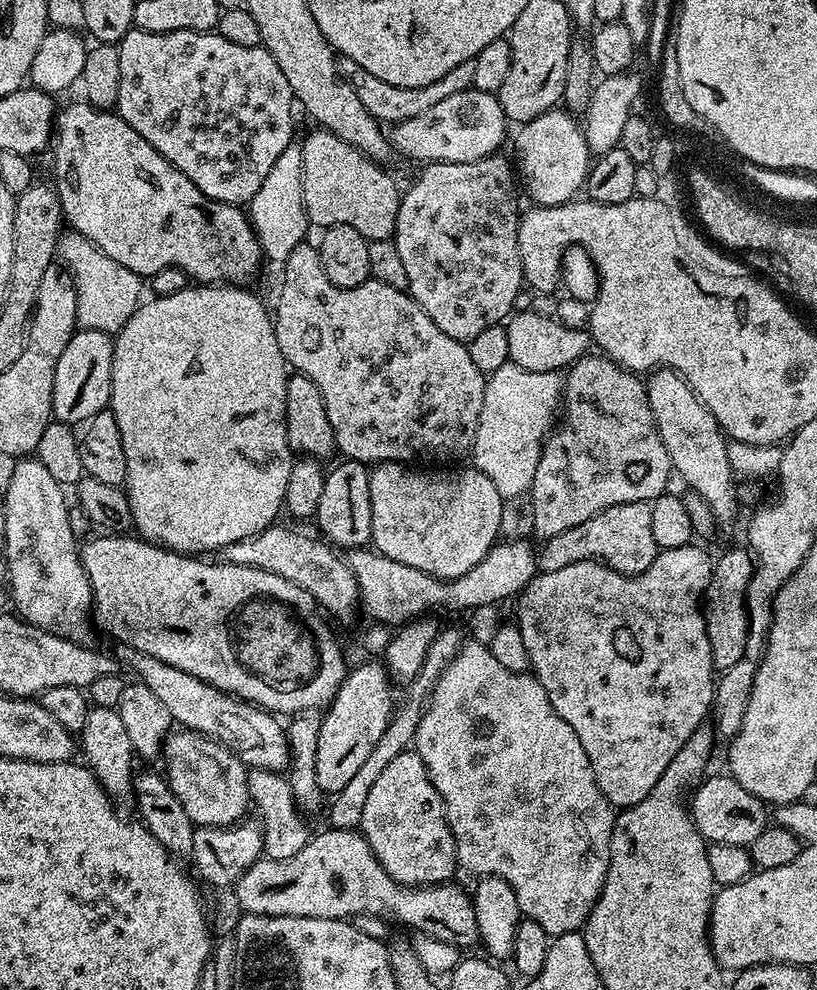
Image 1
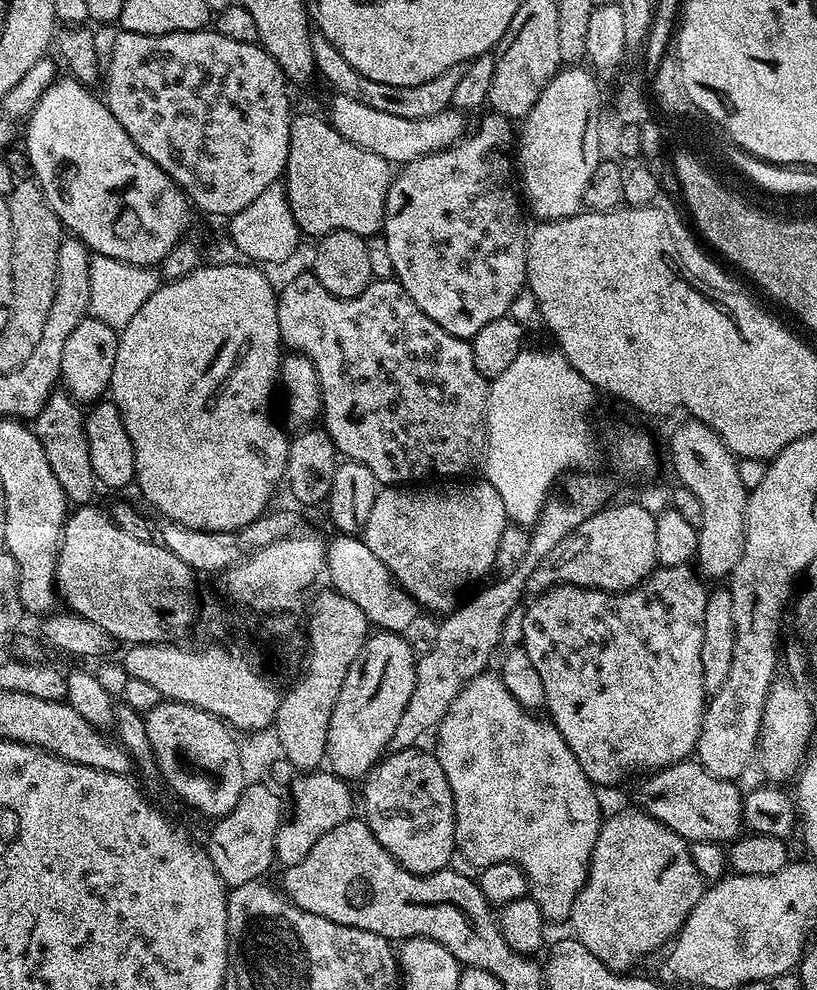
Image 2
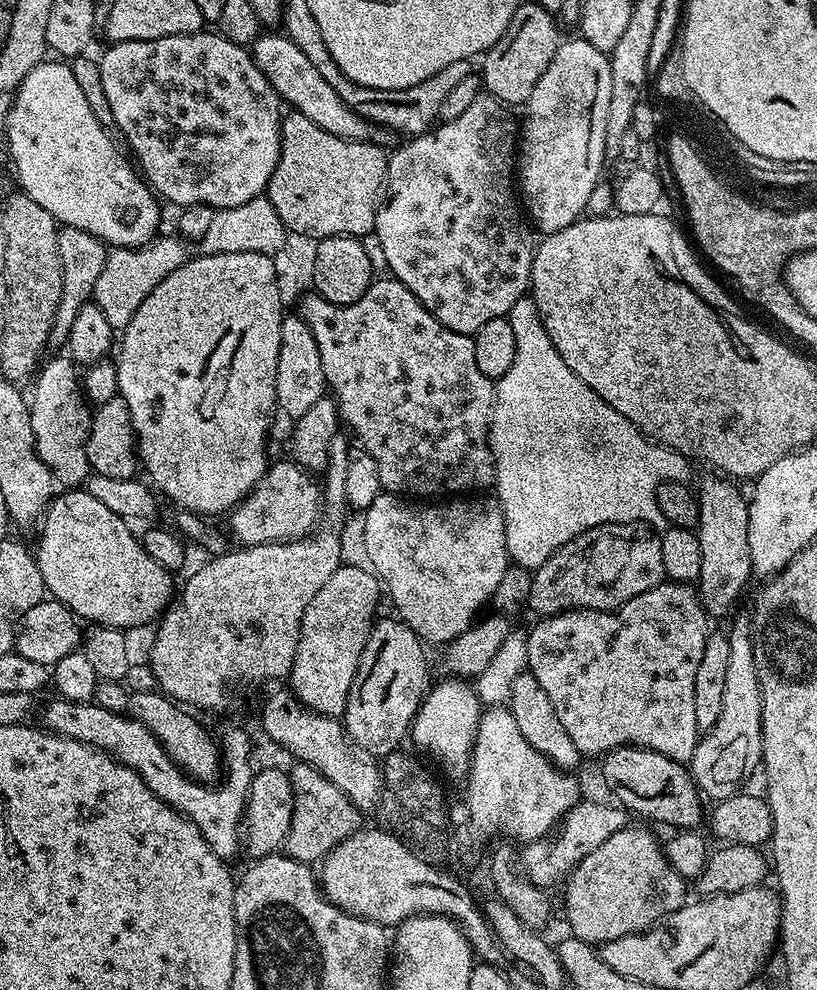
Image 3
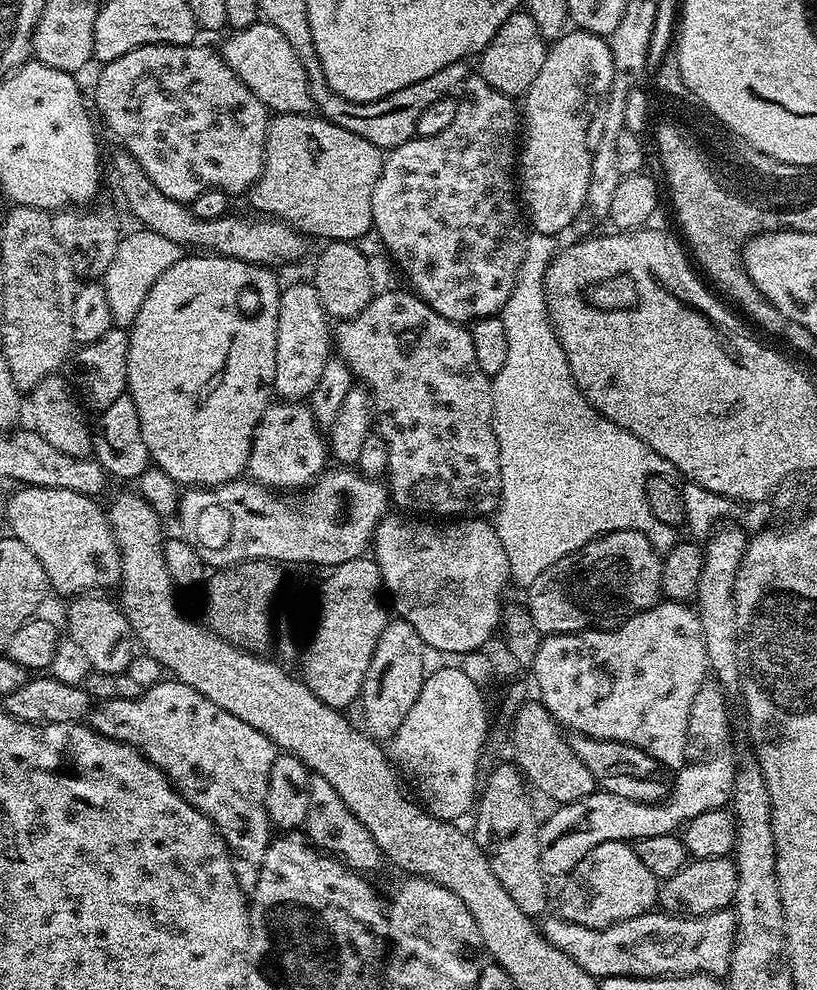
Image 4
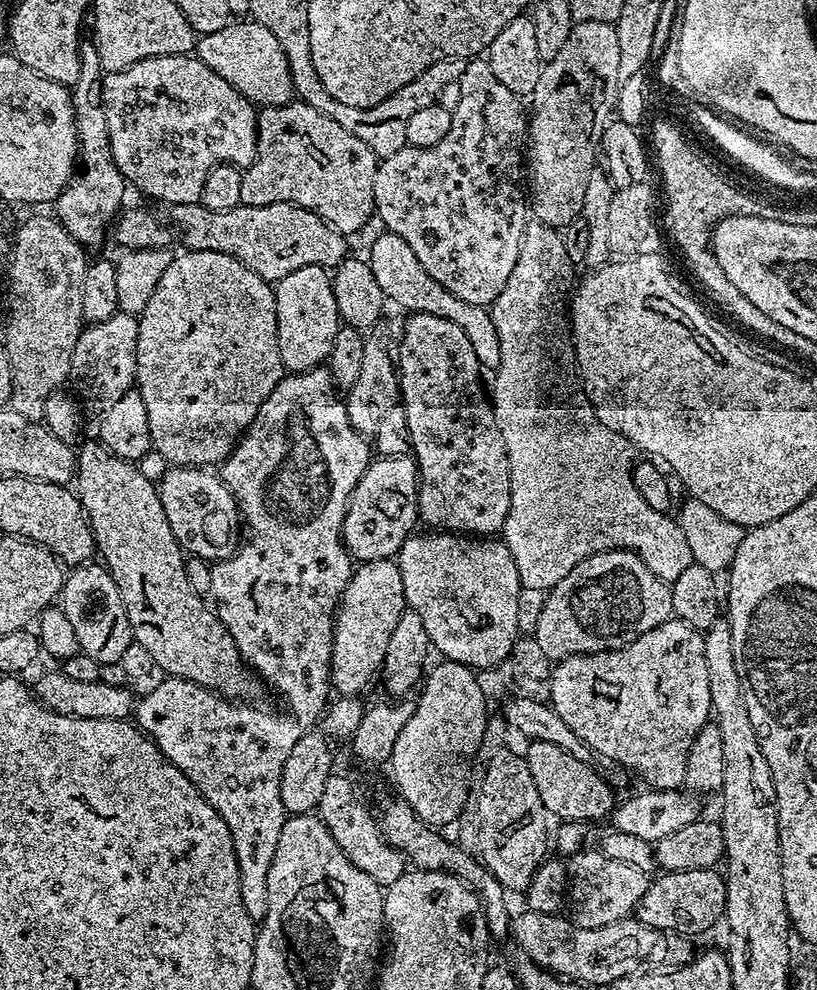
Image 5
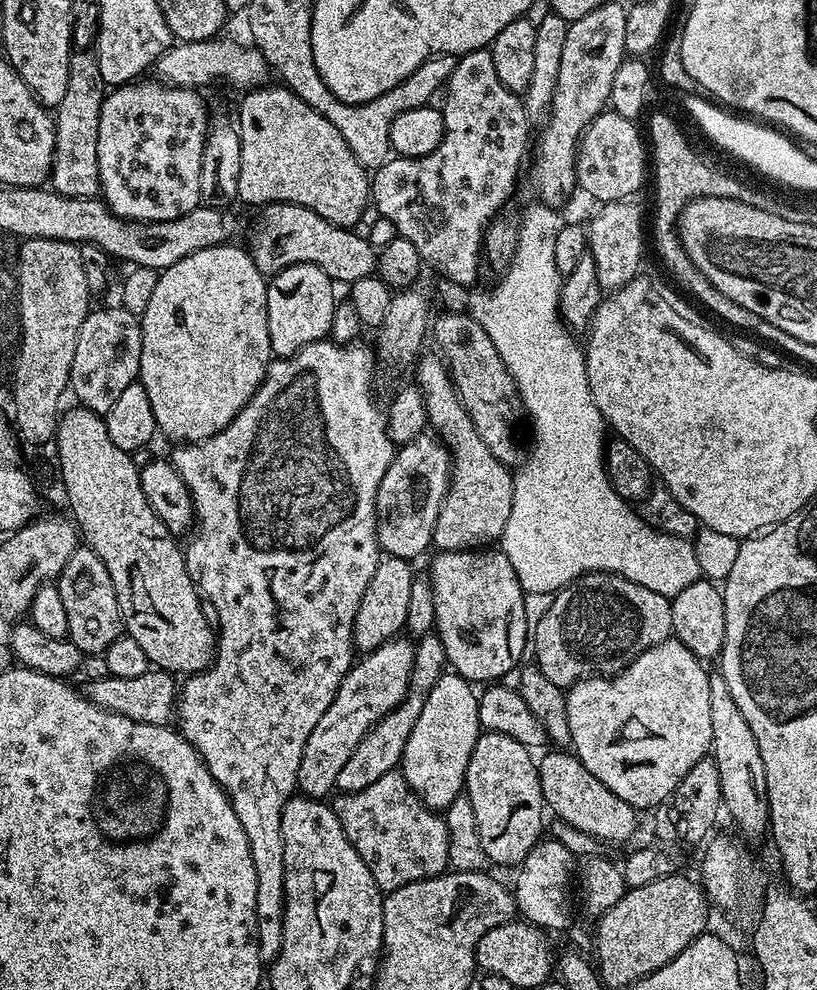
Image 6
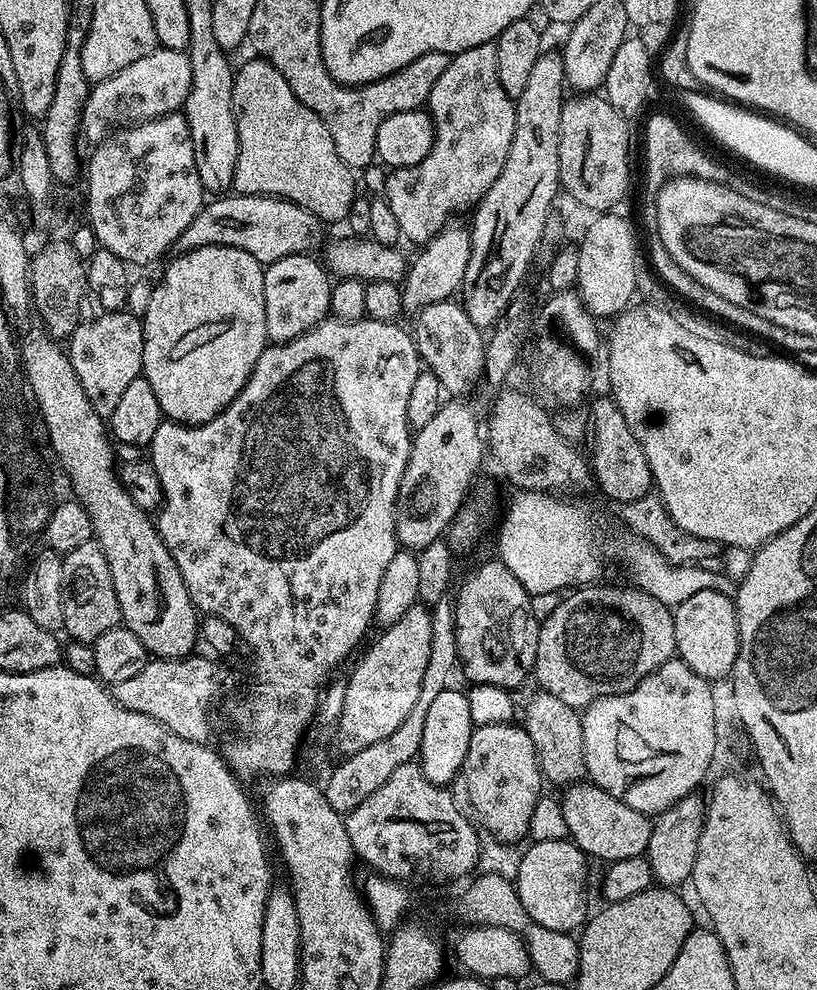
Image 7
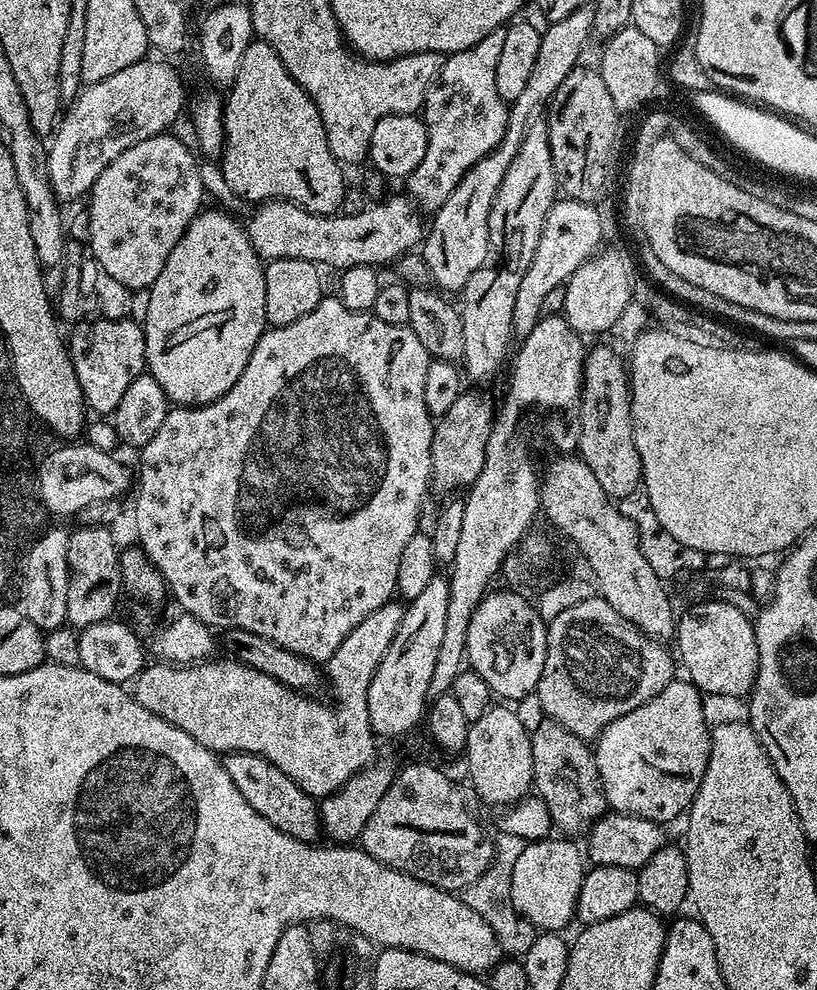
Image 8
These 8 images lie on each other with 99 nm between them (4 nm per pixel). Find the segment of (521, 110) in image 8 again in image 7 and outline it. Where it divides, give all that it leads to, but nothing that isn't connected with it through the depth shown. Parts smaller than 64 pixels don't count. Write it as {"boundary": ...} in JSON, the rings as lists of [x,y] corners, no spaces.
{"boundary":[[[449,222],[432,240],[419,249],[416,257],[411,257],[407,273],[402,281],[402,306],[404,312],[415,314],[434,302],[453,299],[461,291],[466,274],[466,266],[472,253],[472,234],[467,227],[457,222]]]}

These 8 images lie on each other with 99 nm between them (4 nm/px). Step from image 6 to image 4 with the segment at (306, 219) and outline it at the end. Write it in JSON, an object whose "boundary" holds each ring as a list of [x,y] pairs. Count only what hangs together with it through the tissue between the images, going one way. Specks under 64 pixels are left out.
{"boundary":[[[113,146],[107,149],[106,160],[112,163],[112,180],[120,191],[122,199],[128,203],[137,225],[151,230],[154,234],[162,234],[162,238],[170,238],[184,250],[207,250],[218,256],[238,258],[242,262],[260,264],[264,268],[280,270],[283,264],[292,264],[300,260],[308,252],[309,241],[303,232],[297,232],[291,224],[275,218],[260,218],[264,220],[239,220],[235,214],[219,216],[213,220],[198,218],[192,213],[191,207],[185,201],[172,200],[138,166],[131,154],[124,148]]]}

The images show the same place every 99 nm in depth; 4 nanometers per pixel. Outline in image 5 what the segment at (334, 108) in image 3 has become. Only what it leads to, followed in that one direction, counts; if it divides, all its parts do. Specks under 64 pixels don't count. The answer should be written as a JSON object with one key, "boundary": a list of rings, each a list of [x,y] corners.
{"boundary":[[[251,18],[230,22],[222,30],[214,30],[214,34],[200,36],[194,55],[210,70],[214,70],[214,74],[226,78],[234,90],[238,90],[254,105],[269,108],[287,104],[293,99],[290,66],[286,62],[286,54],[282,54],[282,46],[278,46],[278,38],[274,38],[266,26]]]}

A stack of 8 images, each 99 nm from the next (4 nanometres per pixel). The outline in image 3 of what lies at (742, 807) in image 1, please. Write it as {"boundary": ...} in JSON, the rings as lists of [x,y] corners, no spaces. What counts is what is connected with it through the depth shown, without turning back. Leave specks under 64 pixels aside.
{"boundary":[[[625,746],[604,753],[600,764],[600,776],[604,784],[613,792],[615,803],[623,806],[629,813],[637,812],[656,824],[669,824],[672,830],[692,830],[697,827],[700,815],[706,808],[700,805],[701,793],[698,791],[692,773],[681,761],[666,758],[649,748]]]}

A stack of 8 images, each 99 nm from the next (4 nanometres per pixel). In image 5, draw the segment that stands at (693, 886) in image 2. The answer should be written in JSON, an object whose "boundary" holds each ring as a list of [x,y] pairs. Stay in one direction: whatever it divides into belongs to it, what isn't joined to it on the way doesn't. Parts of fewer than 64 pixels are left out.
{"boundary":[[[581,850],[566,865],[566,912],[575,924],[583,928],[597,928],[629,919],[650,883],[649,873],[637,870],[626,862],[607,860],[598,850]]]}

